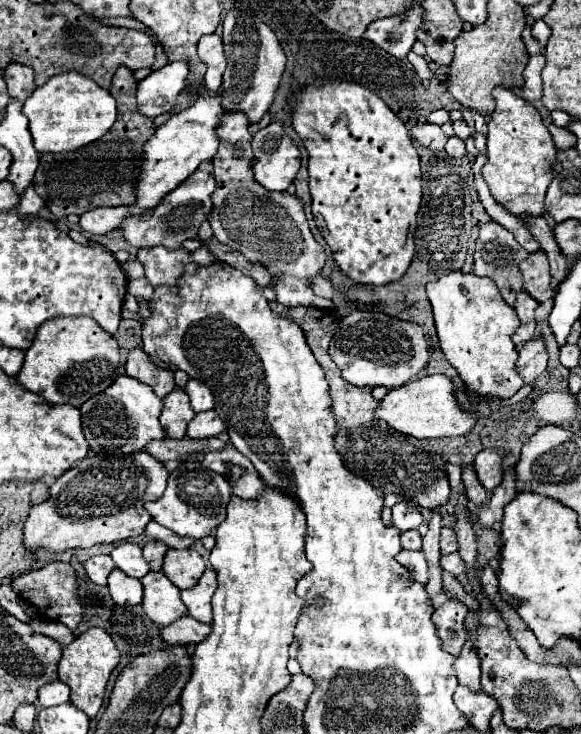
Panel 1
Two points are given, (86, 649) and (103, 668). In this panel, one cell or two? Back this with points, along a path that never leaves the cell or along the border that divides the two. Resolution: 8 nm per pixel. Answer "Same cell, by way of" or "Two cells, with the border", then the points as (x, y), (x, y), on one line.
Same cell, by way of (94, 650)

